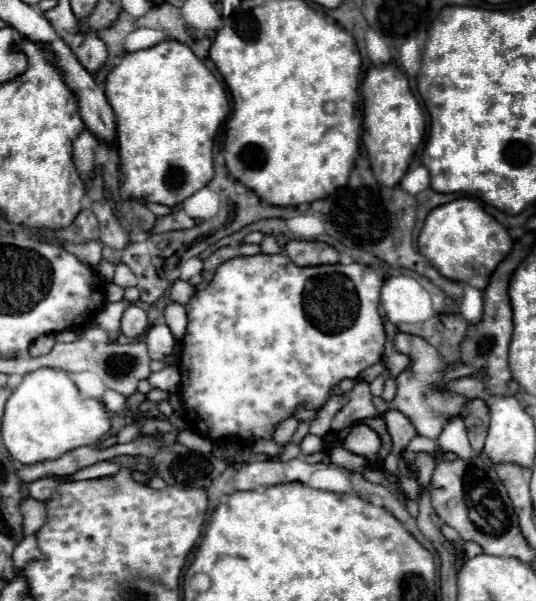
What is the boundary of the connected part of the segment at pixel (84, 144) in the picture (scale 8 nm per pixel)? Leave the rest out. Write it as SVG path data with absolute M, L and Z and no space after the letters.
M84 130L76 140L74 140L74 164L80 172L80 178L84 182L90 182L92 170L94 170L94 150L96 150L96 138Z

